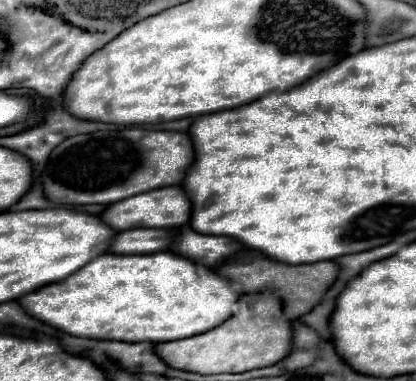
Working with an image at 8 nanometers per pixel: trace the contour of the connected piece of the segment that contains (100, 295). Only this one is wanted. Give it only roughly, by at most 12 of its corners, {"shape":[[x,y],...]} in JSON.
{"shape":[[171,252],[103,254],[19,298],[71,336],[162,343],[233,314]]}

